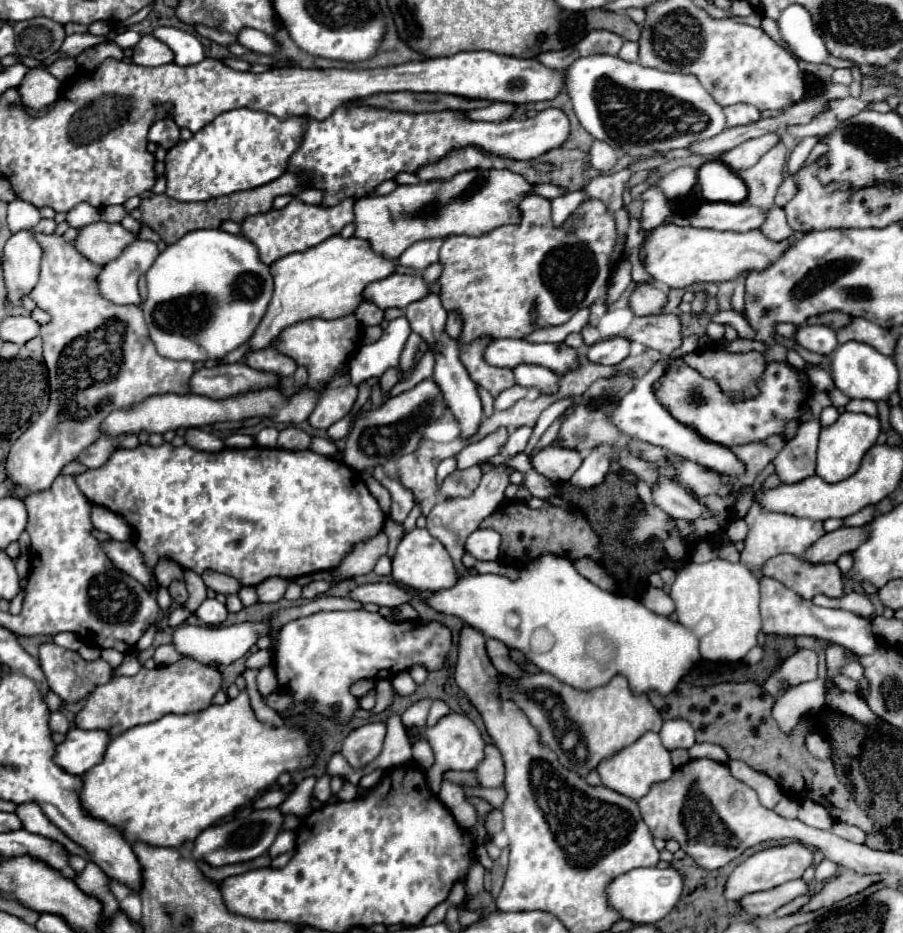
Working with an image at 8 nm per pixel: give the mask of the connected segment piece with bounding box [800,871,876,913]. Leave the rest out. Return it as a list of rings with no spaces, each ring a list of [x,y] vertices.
[[[844,871],[842,875],[830,879],[818,893],[814,893],[812,899],[800,911],[808,913],[808,911],[818,911],[818,909],[830,909],[834,903],[864,891],[874,881],[876,881],[876,875],[858,875],[854,871]]]

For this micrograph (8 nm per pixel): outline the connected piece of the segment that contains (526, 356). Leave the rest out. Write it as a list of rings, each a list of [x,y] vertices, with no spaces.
[[[494,339],[484,359],[494,367],[518,367],[540,365],[556,375],[580,369],[580,355],[566,343],[530,343],[526,339]]]

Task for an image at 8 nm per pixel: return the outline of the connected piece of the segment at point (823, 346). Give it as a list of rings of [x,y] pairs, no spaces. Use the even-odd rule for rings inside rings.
[[[802,325],[796,331],[794,341],[814,353],[822,353],[822,355],[830,355],[838,341],[836,341],[836,333],[830,327],[824,325]]]

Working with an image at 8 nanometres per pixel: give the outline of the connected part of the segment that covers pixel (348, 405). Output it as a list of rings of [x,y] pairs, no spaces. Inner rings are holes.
[[[348,375],[334,377],[322,391],[316,409],[308,417],[308,423],[314,429],[328,429],[332,423],[340,421],[354,405],[358,387],[354,387]]]

